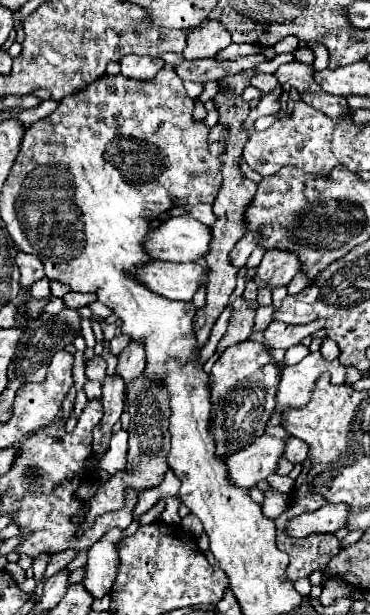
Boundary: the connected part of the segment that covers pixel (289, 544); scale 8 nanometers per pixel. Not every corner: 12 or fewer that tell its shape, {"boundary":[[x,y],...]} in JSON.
{"boundary":[[335,535],[285,537],[277,547],[289,555],[291,581],[325,569],[337,555]]}

